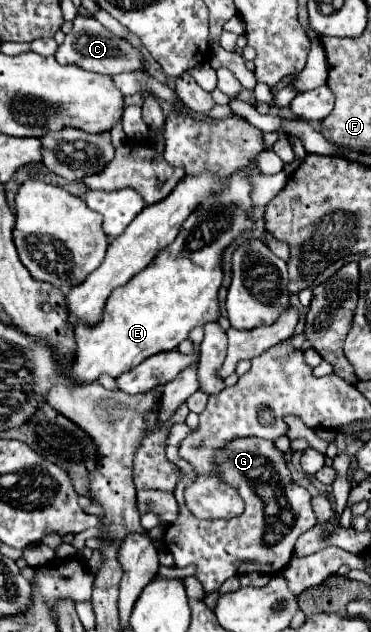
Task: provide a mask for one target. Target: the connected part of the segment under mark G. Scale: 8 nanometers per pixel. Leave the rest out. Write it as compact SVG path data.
M186 424L172 426L166 448L168 458L182 470L182 478L174 490L180 504L180 516L166 528L164 534L164 546L172 552L176 566L196 566L196 578L204 586L204 596L216 592L224 580L252 570L262 574L278 574L288 566L298 536L316 524L310 492L292 482L286 454L282 454L274 442L254 436L234 438L220 450L220 480L230 488L236 488L244 500L244 512L234 518L222 518L222 524L206 524L196 518L184 502L184 488L196 480L196 472L192 464L178 454L178 446L190 434L192 430Z

